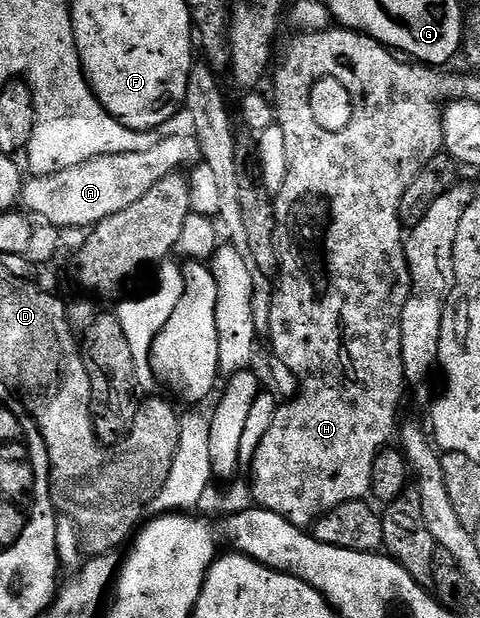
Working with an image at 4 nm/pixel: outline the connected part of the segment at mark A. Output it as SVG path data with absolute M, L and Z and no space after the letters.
M173 134L160 138L157 146L153 146L153 150L141 150L137 154L108 152L106 156L94 156L81 166L73 166L57 174L31 176L24 183L21 204L26 211L41 214L41 218L49 218L49 222L53 222L60 230L66 230L66 228L87 230L101 223L105 218L109 218L109 214L121 214L121 210L141 202L141 198L145 198L145 194L149 194L149 190L153 190L153 186L157 186L157 182L161 182L161 178L165 178L169 173L188 170L187 168L198 165L201 161L199 140L194 135Z

